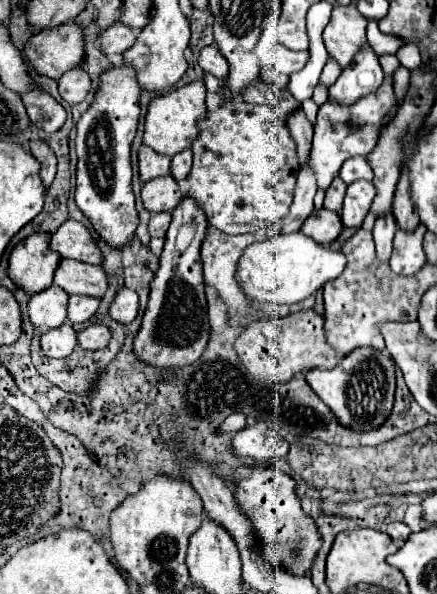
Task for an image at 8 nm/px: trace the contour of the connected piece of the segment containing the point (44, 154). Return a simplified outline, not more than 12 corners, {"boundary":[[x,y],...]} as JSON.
{"boundary":[[42,140],[30,144],[48,188],[56,176],[56,156]]}

